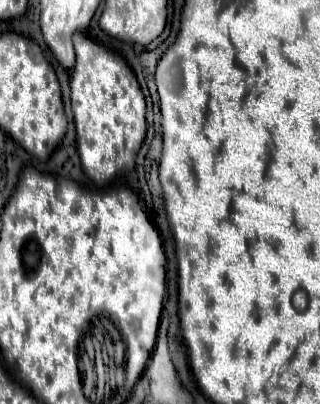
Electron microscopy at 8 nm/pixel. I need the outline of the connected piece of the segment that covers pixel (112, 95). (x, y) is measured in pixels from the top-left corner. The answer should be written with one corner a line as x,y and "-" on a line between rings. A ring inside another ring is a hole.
74,34
76,66
70,80
70,100
76,124
78,154
84,172
94,182
106,182
116,174
130,172
134,168
136,154
146,134
146,98
140,84
120,56
94,42
86,34

